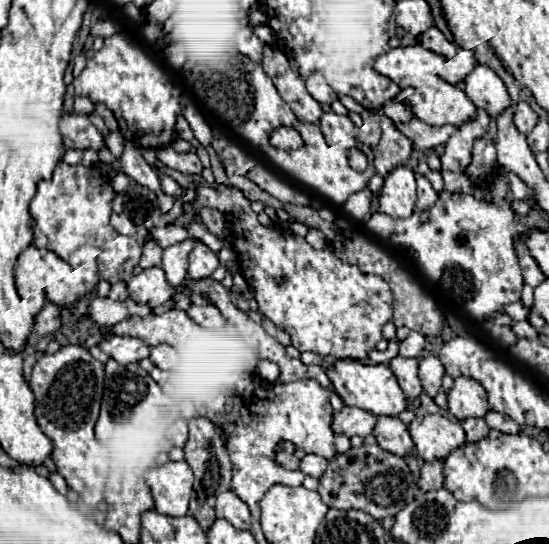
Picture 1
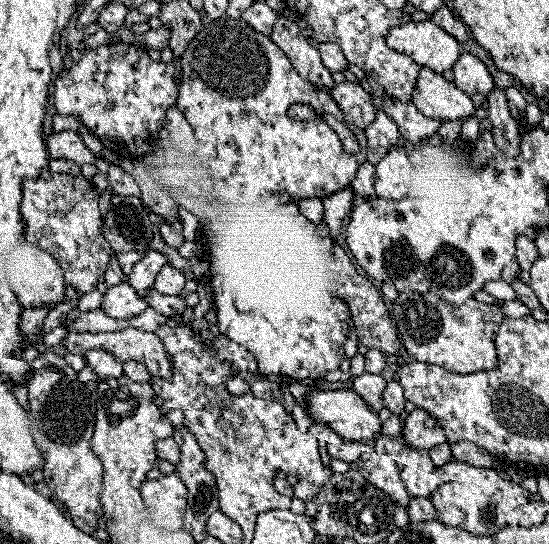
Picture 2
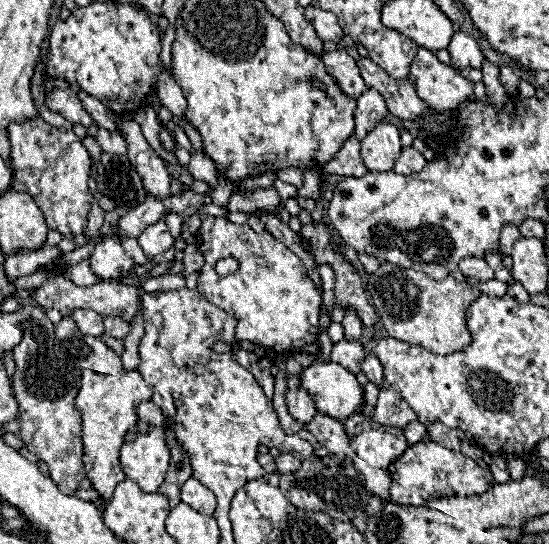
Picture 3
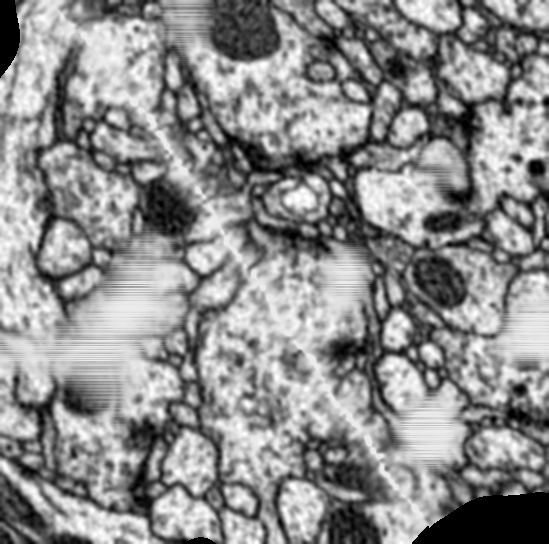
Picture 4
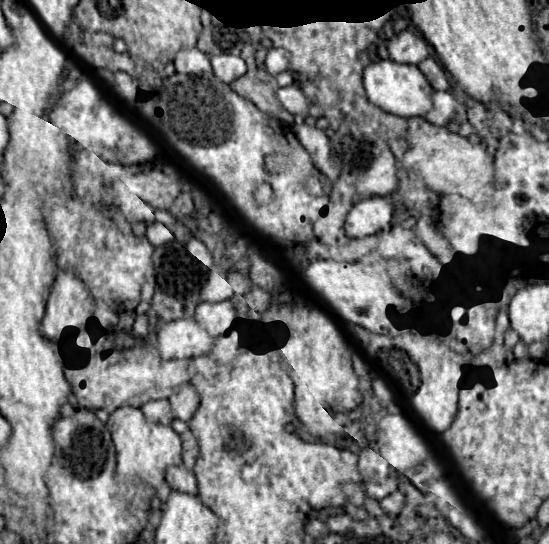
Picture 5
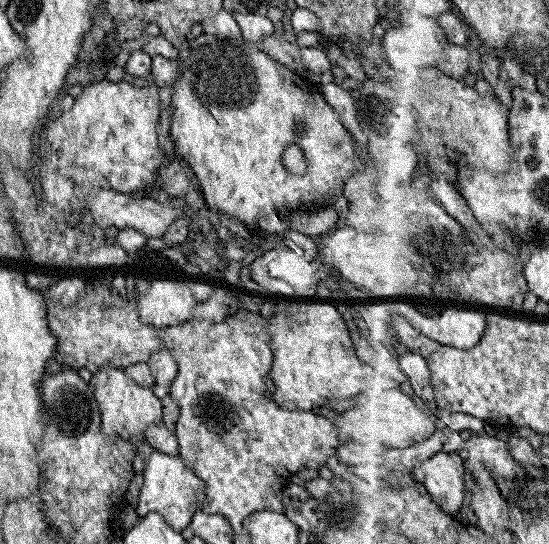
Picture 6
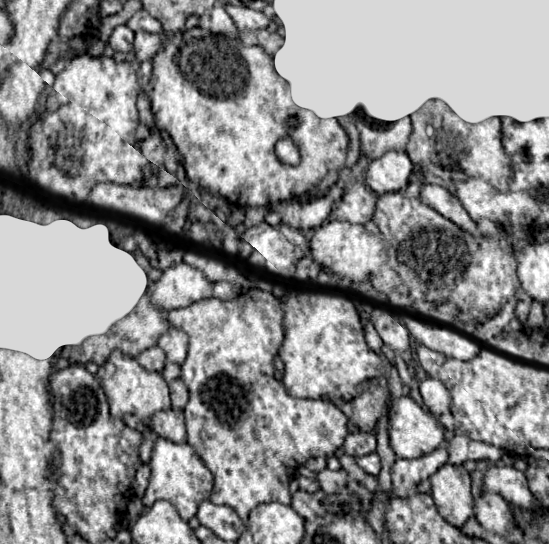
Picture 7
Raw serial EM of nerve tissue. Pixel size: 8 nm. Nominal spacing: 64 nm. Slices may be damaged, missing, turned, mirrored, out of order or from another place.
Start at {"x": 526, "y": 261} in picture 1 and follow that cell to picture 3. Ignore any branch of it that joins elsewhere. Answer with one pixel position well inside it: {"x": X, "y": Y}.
{"x": 510, "y": 232}

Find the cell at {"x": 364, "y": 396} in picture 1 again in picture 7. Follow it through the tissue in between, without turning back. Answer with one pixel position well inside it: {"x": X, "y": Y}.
{"x": 415, "y": 433}

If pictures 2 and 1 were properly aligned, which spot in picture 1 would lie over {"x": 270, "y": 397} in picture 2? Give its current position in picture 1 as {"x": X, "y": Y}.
{"x": 305, "y": 378}

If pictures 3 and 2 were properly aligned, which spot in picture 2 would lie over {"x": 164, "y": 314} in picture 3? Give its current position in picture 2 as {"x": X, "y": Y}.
{"x": 185, "y": 353}

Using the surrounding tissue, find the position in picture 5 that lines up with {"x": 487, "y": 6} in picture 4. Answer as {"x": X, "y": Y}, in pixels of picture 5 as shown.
{"x": 462, "y": 88}

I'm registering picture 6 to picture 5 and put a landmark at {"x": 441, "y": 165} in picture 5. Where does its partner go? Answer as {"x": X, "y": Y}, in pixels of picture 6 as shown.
{"x": 458, "y": 122}

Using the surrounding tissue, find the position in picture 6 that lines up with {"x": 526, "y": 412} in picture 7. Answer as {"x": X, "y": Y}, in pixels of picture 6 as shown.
{"x": 526, "y": 397}

